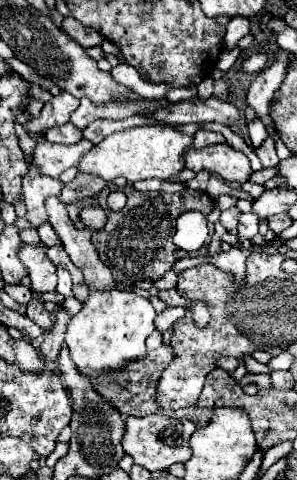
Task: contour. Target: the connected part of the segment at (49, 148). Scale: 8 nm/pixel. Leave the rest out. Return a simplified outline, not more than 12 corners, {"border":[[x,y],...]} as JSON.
{"border":[[86,138],[68,148],[40,142],[32,164],[52,178],[76,166],[94,144]]}

